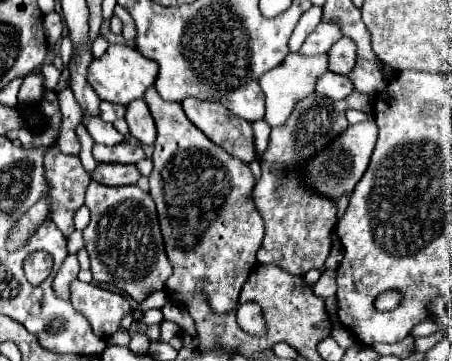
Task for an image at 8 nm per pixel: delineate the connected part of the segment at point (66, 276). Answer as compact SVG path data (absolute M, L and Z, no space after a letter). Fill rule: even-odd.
M69 254L59 270L59 274L55 276L55 288L57 288L57 294L63 296L63 298L69 298L69 284L77 278L79 274L79 264L77 264L77 256L75 254Z

